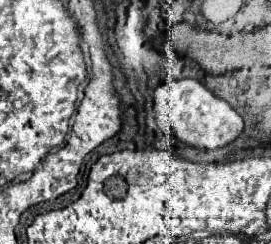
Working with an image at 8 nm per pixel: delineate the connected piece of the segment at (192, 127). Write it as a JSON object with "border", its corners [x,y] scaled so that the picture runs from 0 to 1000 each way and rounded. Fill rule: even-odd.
{"border":[[[727,324],[624,332],[572,373],[572,471],[587,504],[616,504],[661,578],[720,611],[801,611],[882,561],[897,537],[889,471],[823,406],[801,406]]]}

